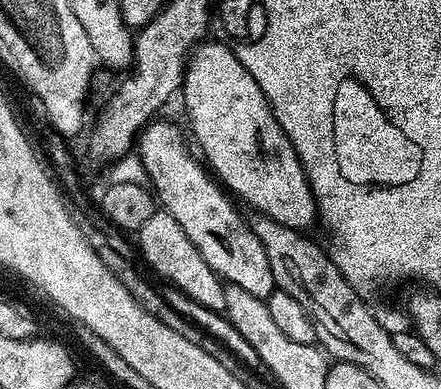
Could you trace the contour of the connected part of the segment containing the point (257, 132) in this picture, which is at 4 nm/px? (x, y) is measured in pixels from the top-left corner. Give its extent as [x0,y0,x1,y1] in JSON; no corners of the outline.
[181,40,317,230]

